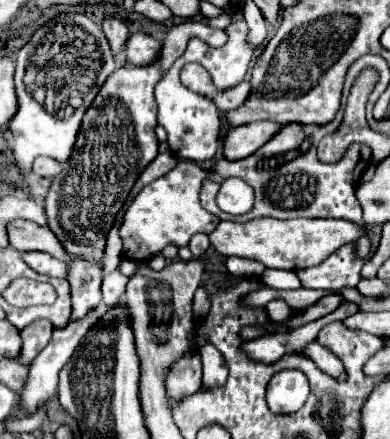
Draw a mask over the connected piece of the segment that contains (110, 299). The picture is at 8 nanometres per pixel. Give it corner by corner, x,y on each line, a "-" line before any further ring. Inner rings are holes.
117,269
109,275
103,275
103,301
107,307
113,307
117,303
123,303
123,293
125,293
125,285
127,285
127,277
121,275

